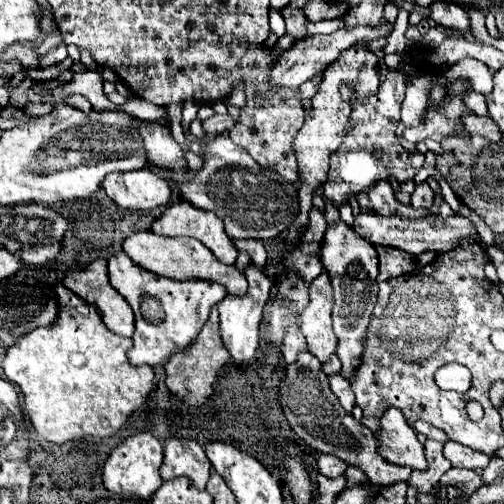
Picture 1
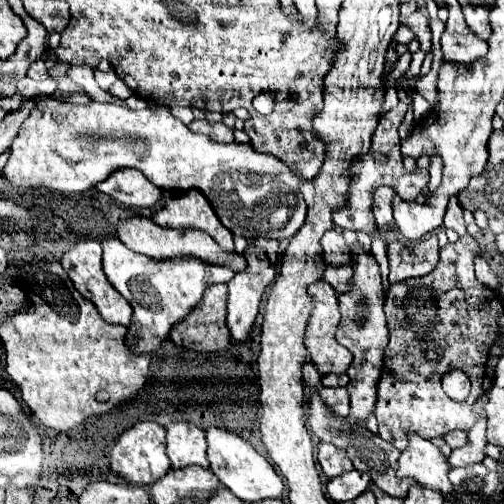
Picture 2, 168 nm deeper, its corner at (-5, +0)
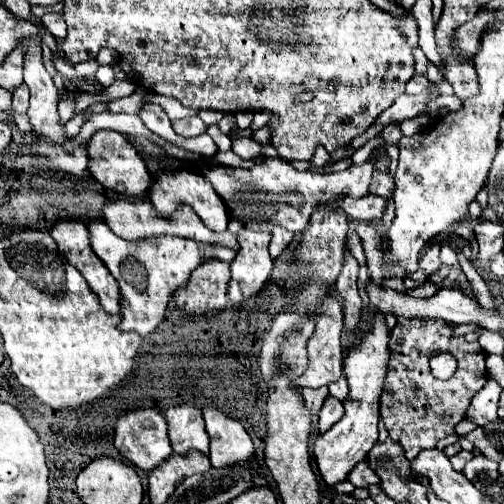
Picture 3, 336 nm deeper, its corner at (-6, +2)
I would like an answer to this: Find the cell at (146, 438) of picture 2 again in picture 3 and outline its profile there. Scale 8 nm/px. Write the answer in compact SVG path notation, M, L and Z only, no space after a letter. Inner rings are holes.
M140 409L140 411L132 411L124 417L120 417L118 423L116 423L114 447L120 451L120 455L126 461L136 465L138 469L148 471L148 473L154 471L158 465L162 465L166 461L166 457L172 455L166 419L156 409Z

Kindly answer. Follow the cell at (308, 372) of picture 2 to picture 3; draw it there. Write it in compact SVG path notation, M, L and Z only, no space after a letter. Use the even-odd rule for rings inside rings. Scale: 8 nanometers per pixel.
M320 387L320 389L302 389L302 397L304 397L304 405L308 407L308 411L312 413L312 417L318 415L324 399L328 397L328 387Z

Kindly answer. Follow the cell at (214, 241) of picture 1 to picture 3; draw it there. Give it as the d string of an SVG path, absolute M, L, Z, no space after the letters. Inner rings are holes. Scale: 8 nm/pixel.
M164 171L162 175L154 177L154 185L150 187L150 201L152 201L154 209L160 215L170 217L170 213L178 211L182 205L190 205L194 209L194 213L204 221L204 225L210 231L222 233L222 231L228 229L230 217L228 217L228 213L224 209L222 199L216 195L210 181L204 175L196 173L196 171Z

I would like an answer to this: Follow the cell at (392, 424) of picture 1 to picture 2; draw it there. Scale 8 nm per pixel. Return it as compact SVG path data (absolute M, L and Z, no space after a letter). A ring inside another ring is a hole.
M409 435L409 447L399 457L397 477L415 479L423 487L439 491L445 501L455 503L455 491L451 481L447 479L449 469L451 465L437 445L427 439L421 439L419 435Z

